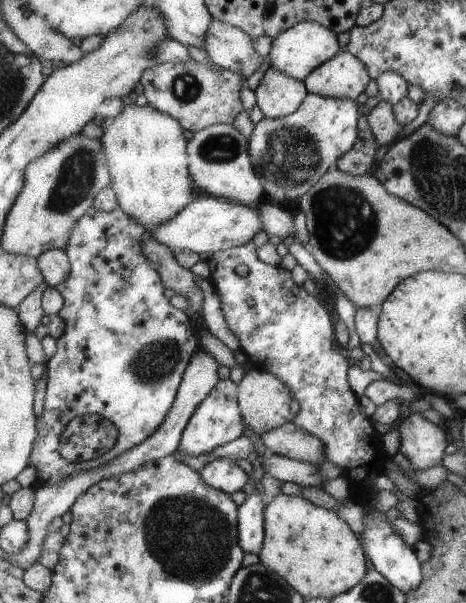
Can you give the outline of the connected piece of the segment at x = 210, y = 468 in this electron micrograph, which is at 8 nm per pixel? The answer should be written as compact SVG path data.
M229 459L208 462L200 472L207 484L230 495L241 491L248 482L251 482L248 472Z

